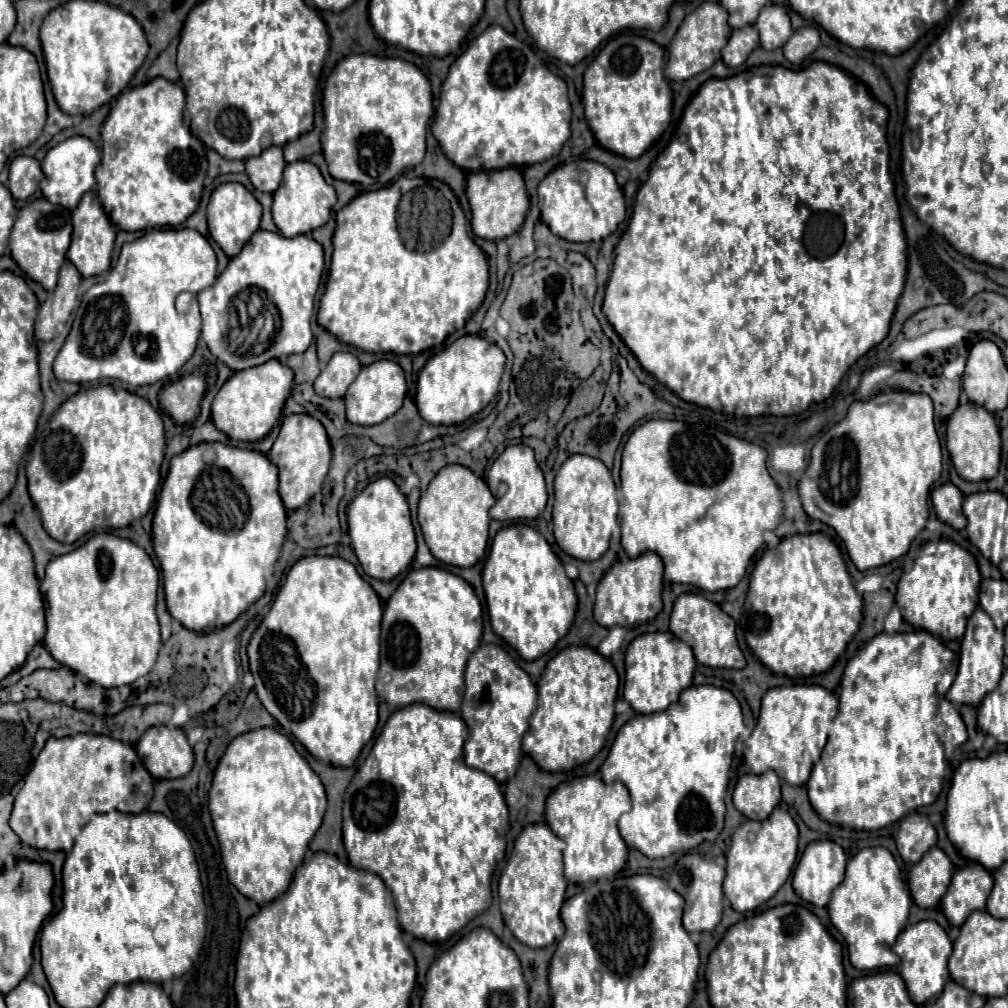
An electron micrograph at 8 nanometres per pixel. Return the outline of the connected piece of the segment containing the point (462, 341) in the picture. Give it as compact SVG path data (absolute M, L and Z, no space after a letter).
M462 335L444 351L436 353L418 375L416 403L424 411L428 423L462 423L470 415L484 409L496 395L504 371L506 355L502 349L480 335Z

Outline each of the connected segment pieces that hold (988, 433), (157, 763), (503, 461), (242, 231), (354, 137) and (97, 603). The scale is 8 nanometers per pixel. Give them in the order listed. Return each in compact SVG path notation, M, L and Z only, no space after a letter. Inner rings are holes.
M962 403L948 419L946 431L946 447L950 451L952 463L962 479L966 481L982 481L992 479L1000 467L1000 429L990 411L976 403Z
M150 727L136 743L136 753L156 779L184 777L194 765L194 751L178 727Z
M510 445L506 447L500 457L492 463L488 475L486 475L486 483L496 499L496 503L490 509L490 517L492 519L536 519L548 501L548 491L546 491L546 483L544 483L544 475L536 463L534 451L528 445Z
M222 183L216 187L208 201L208 229L212 239L222 247L228 257L234 257L242 251L244 243L258 231L262 217L260 201L242 185L242 183Z
M352 53L338 61L322 97L322 153L334 179L386 185L406 167L416 167L426 151L426 125L432 115L428 77L400 57Z
M112 533L92 535L76 551L52 559L52 563L46 567L46 577L40 587L46 599L44 647L58 663L80 673L90 683L100 687L120 687L134 683L152 669L162 645L156 617L158 579L158 569L140 545Z

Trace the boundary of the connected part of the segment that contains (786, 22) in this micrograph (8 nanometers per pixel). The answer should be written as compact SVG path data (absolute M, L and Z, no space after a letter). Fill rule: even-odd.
M768 3L764 11L760 11L756 29L760 33L760 45L768 51L782 47L788 41L788 35L792 35L790 17L786 9L772 3Z

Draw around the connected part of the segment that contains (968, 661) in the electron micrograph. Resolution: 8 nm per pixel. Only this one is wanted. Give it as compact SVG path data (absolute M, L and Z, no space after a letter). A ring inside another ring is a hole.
M978 607L972 613L972 617L968 619L966 633L962 637L960 665L958 665L956 679L954 679L952 687L948 689L948 701L956 703L956 705L974 705L974 707L980 705L984 695L994 691L1000 683L1000 677L1004 671L1004 665L1002 665L1004 649L1002 647L1004 647L1004 633L998 631L994 627L992 617Z

